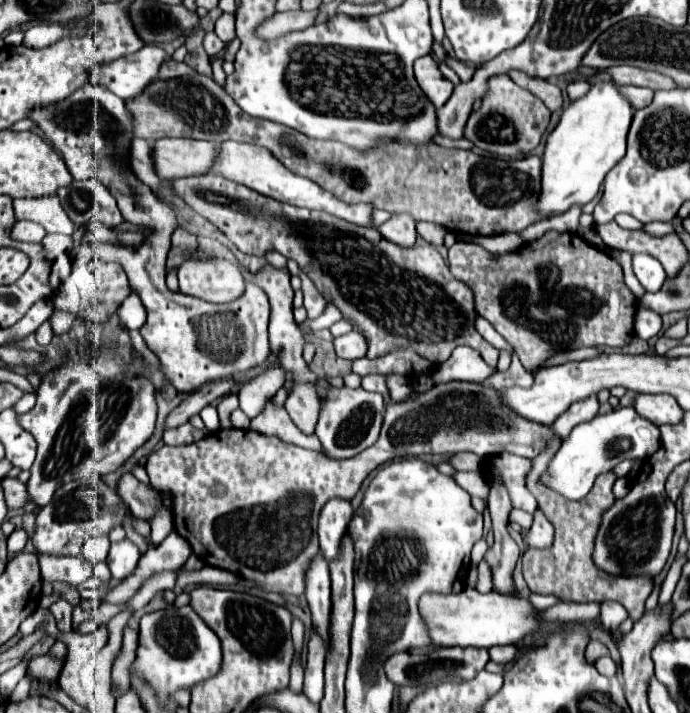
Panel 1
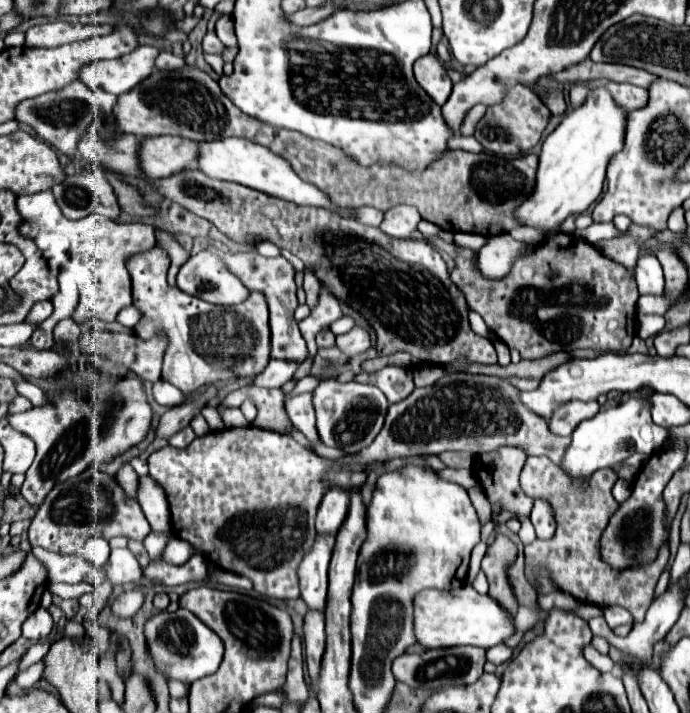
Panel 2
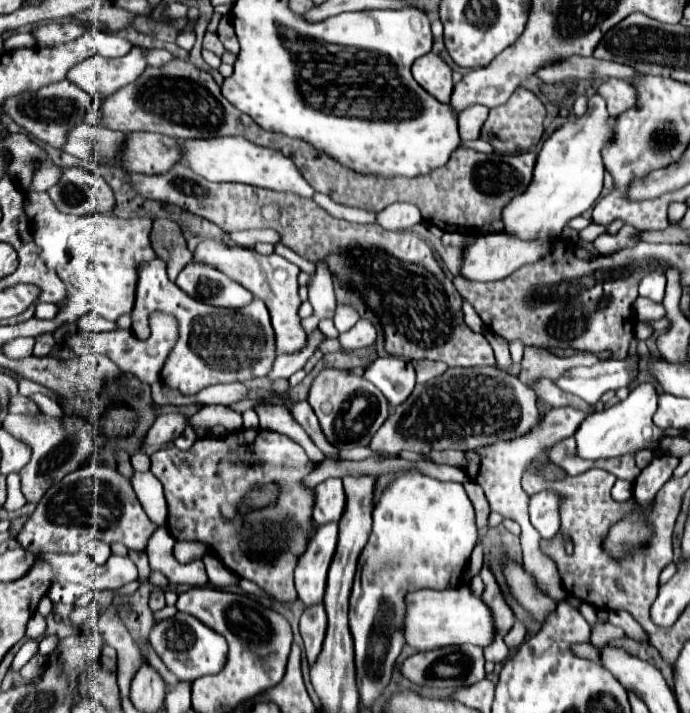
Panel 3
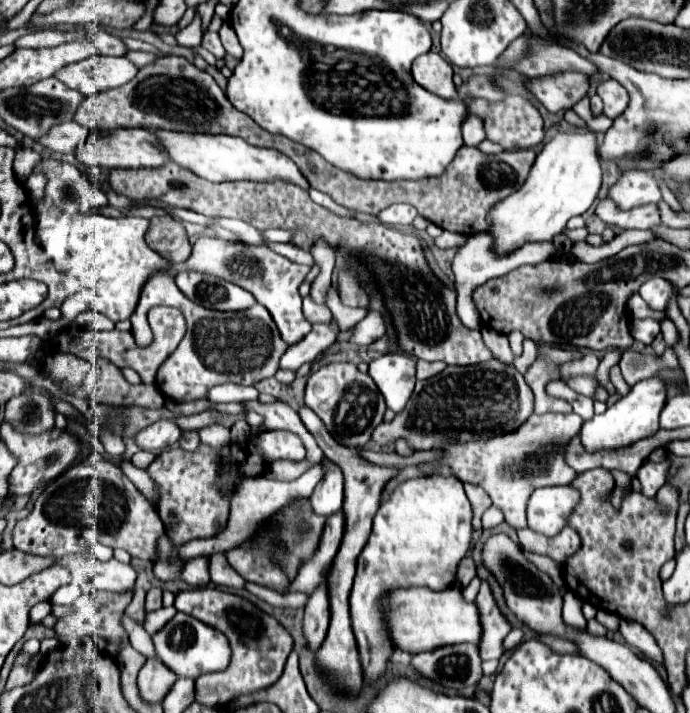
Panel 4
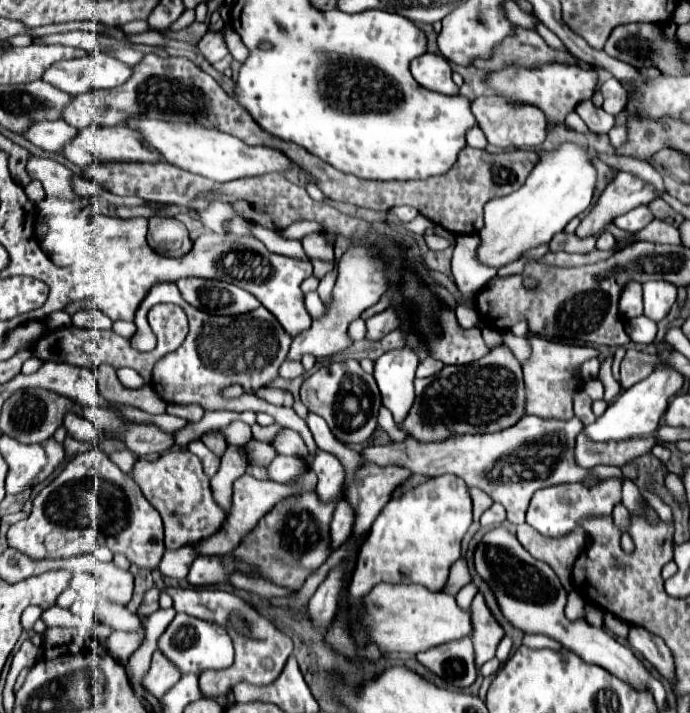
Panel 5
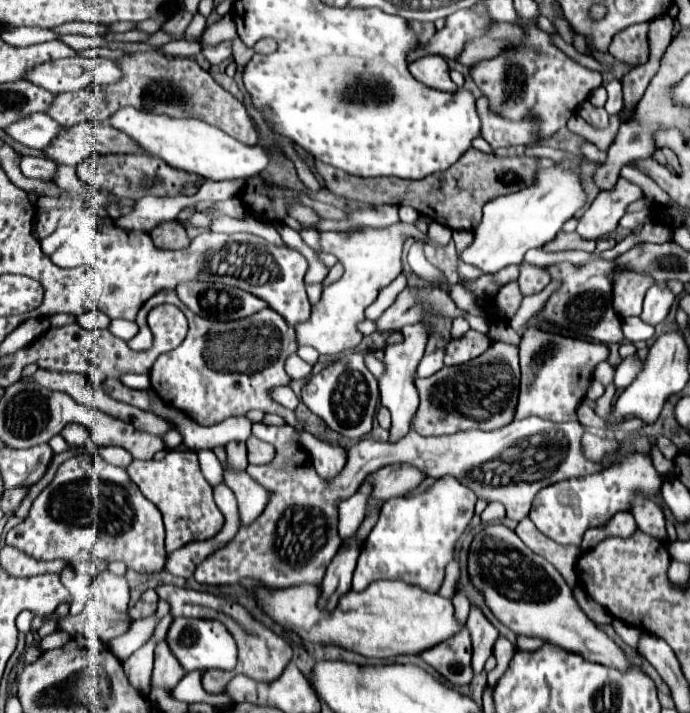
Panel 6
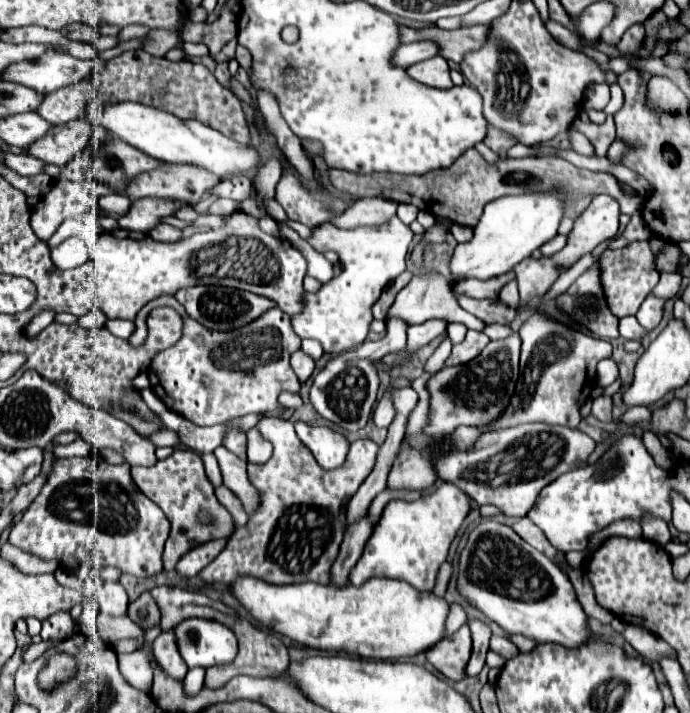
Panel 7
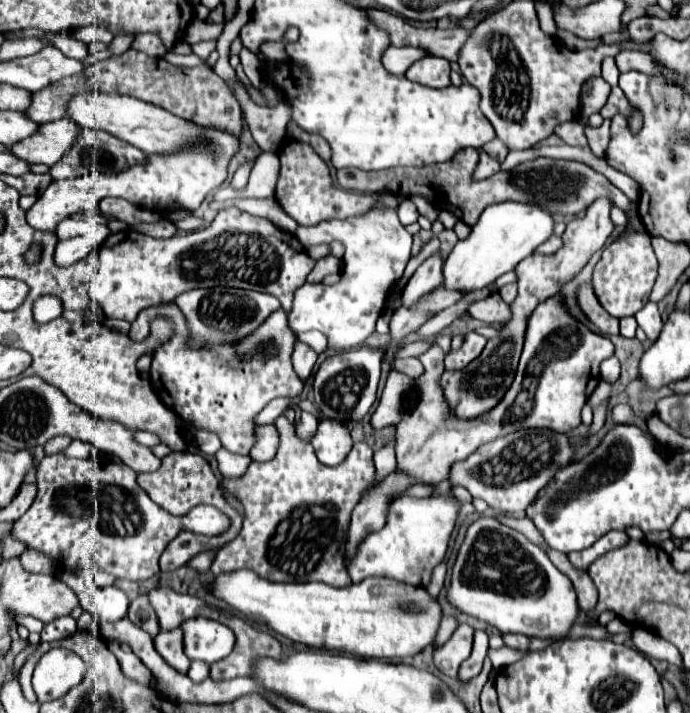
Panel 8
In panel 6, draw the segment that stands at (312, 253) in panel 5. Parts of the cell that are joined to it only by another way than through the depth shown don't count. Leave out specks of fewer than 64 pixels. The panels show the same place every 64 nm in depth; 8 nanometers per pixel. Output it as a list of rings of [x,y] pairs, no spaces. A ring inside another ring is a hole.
[[[304,230],[304,232],[300,232],[300,236],[302,236],[302,240],[304,240],[316,254],[320,254],[320,232],[316,232],[316,230]]]

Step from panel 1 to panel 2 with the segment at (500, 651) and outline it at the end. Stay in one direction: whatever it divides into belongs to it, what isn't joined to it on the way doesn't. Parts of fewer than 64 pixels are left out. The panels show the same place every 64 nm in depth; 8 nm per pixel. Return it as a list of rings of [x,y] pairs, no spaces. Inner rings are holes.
[[[498,644],[498,646],[494,646],[494,648],[488,648],[488,650],[486,650],[486,656],[488,656],[488,660],[490,660],[492,664],[500,666],[500,664],[504,664],[504,662],[508,662],[508,660],[512,658],[512,648],[506,646],[506,644]]]

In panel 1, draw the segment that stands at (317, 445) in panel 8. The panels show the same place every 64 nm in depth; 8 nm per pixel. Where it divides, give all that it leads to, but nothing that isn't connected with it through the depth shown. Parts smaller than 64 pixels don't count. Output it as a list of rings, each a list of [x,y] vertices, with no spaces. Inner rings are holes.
[[[330,500],[320,512],[320,552],[328,564],[338,560],[342,552],[342,542],[348,532],[348,522],[354,510],[348,500]]]

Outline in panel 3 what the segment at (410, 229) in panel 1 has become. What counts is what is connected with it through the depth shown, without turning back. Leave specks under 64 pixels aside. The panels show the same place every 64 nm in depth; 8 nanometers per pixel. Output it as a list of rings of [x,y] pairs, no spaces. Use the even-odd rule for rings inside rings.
[[[390,204],[378,214],[378,224],[390,232],[410,230],[420,222],[422,222],[420,210],[412,204]]]

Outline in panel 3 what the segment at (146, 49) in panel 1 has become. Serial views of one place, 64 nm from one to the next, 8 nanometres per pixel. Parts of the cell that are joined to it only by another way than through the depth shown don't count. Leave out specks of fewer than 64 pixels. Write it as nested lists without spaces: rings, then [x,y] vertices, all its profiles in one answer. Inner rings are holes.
[[[134,46],[128,56],[122,58],[100,58],[92,56],[68,72],[68,80],[78,84],[88,94],[110,96],[122,86],[138,80],[148,68],[146,48]]]

